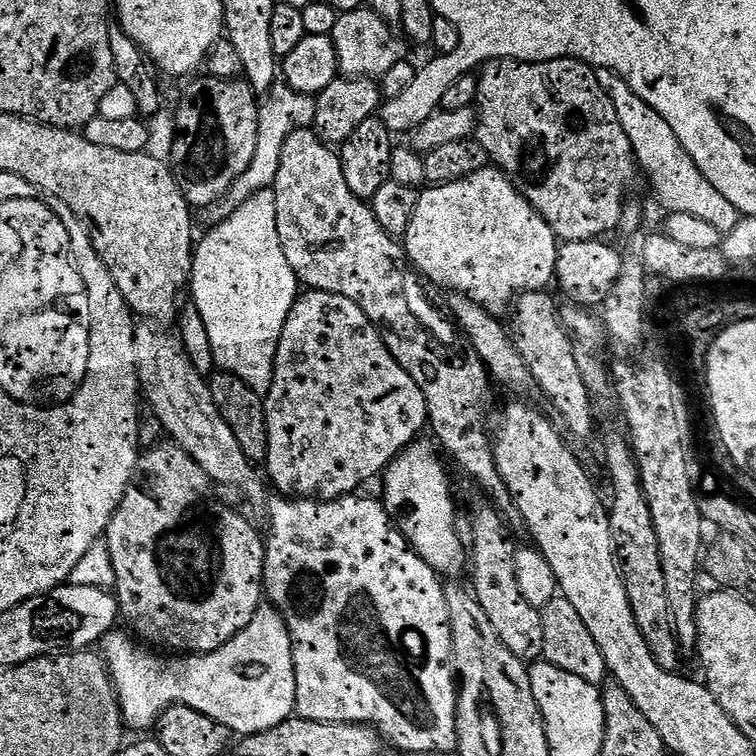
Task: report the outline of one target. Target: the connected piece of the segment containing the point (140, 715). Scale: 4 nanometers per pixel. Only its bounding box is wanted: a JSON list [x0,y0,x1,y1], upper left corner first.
[102,606,296,737]

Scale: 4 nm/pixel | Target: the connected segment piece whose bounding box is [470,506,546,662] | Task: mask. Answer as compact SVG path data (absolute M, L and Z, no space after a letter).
M487 506L472 520L472 544L470 540L470 572L472 568L471 587L482 610L486 610L486 618L490 618L490 626L502 638L506 650L525 662L536 662L543 657L546 634L542 630L541 609L530 606L526 598L522 598L522 590L518 588L516 573L517 541L512 541L504 520L497 509Z

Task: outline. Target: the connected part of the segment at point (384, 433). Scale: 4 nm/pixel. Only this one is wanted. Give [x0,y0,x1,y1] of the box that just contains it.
[263,290,428,498]

